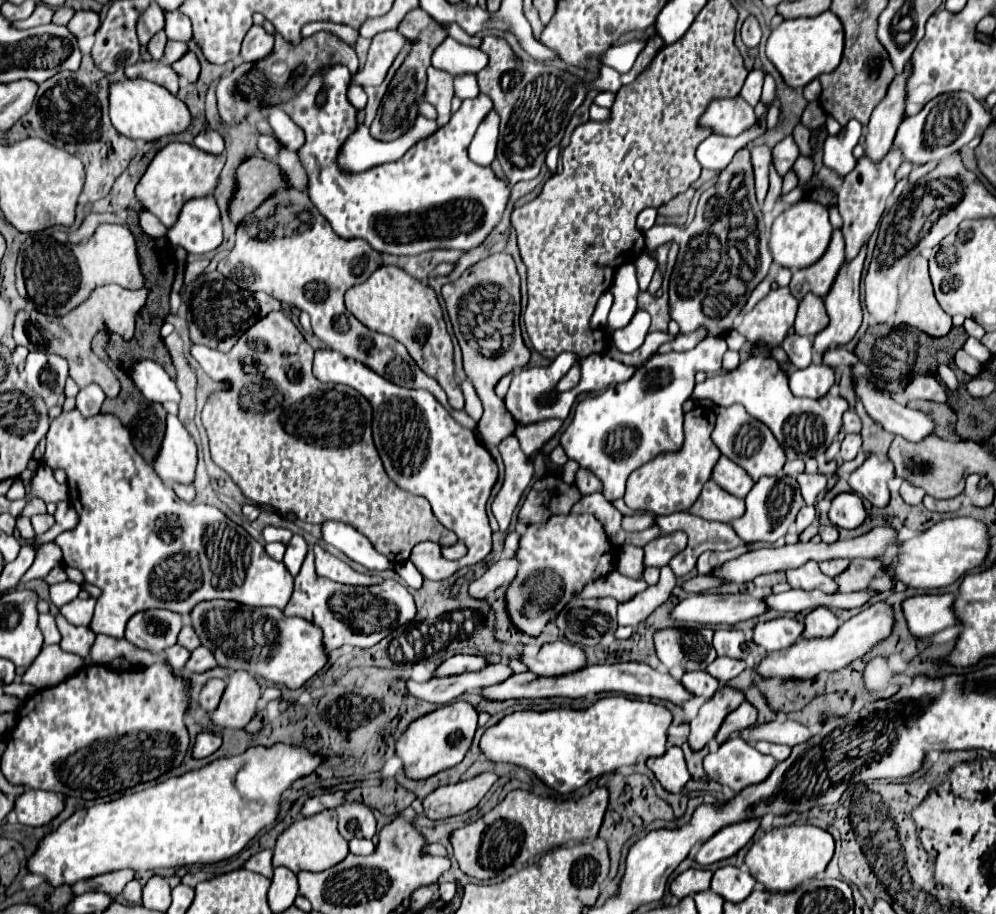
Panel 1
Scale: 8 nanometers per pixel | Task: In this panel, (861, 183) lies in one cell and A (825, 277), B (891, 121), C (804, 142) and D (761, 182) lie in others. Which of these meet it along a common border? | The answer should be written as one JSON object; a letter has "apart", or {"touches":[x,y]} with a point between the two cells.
{"A":{"touches":[843,243]},"B":{"touches":[880,159]},"C":"apart","D":"apart"}

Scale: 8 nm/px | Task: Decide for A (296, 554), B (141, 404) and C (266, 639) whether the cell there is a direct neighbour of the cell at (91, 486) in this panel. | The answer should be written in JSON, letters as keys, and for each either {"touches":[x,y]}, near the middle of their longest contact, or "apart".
{"A":{"touches":[288,569]},"B":{"touches":[130,437]},"C":{"touches":[234,600]}}

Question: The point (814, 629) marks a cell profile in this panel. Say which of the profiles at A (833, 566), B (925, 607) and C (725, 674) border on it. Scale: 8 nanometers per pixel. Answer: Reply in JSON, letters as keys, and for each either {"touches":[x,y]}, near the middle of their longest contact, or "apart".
{"A":"apart","B":"apart","C":"apart"}

